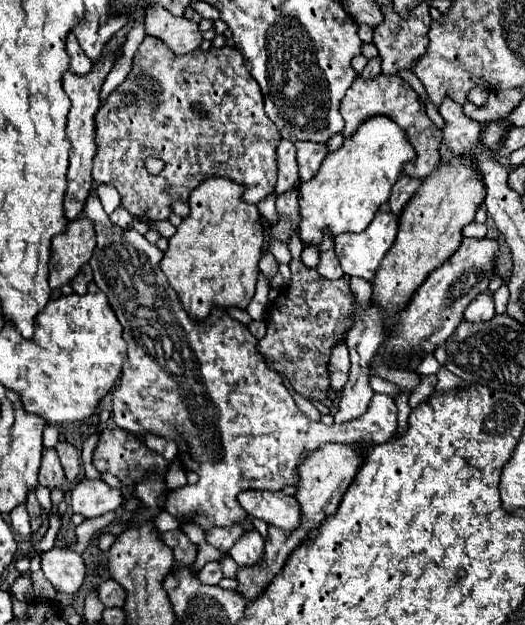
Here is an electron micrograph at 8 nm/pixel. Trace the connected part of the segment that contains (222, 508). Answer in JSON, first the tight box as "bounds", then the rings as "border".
{"bounds":[85,193,397,531],"border":[[[91,193],[85,203],[85,217],[95,223],[97,247],[93,251],[91,269],[95,283],[107,295],[119,323],[123,325],[123,339],[127,341],[129,359],[123,365],[119,385],[113,397],[113,421],[135,435],[159,435],[177,443],[179,461],[187,471],[195,471],[199,481],[195,485],[185,485],[179,491],[169,491],[165,501],[165,511],[173,515],[179,523],[199,525],[203,531],[213,527],[231,527],[247,521],[245,509],[239,505],[237,495],[247,489],[267,489],[281,491],[285,485],[297,485],[299,465],[309,453],[327,443],[385,443],[397,431],[397,407],[393,397],[375,393],[369,411],[359,419],[343,425],[315,423],[303,415],[293,399],[293,393],[283,385],[275,369],[261,355],[257,339],[251,331],[227,315],[223,309],[213,309],[205,319],[195,319],[183,309],[177,291],[169,285],[159,263],[163,251],[151,245],[135,229],[119,229],[109,221],[97,193]]]}

